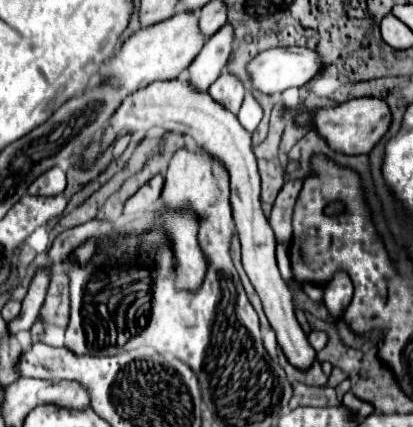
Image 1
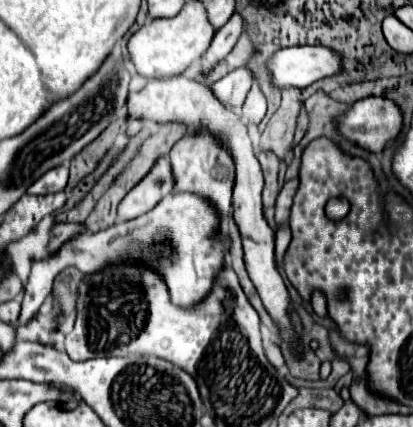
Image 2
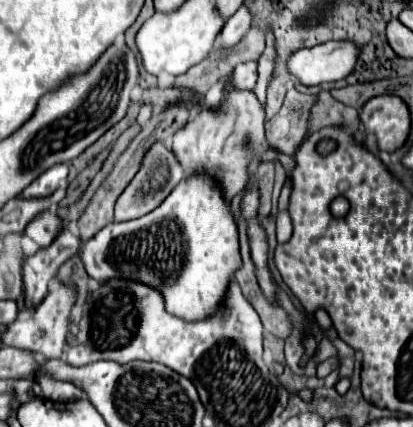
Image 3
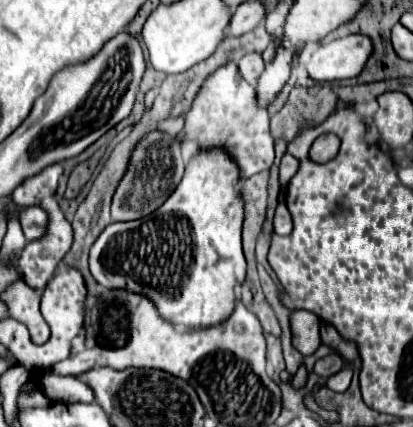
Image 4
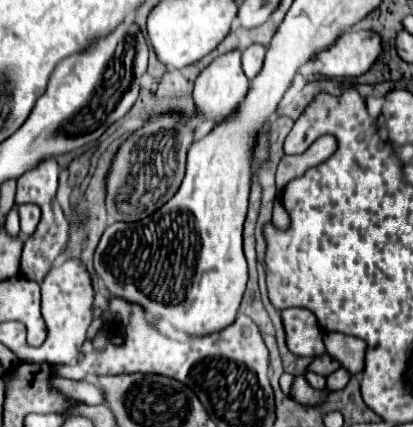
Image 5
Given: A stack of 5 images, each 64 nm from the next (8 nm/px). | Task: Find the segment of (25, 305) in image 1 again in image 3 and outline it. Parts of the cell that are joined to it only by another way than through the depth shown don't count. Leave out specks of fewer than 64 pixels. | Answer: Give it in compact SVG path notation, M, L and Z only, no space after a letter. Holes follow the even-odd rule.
M204 176L182 180L156 210L136 220L112 222L88 242L82 242L66 227L54 244L26 260L24 300L28 310L34 310L44 300L48 282L54 280L58 268L76 254L80 254L88 276L98 282L124 276L152 284L164 294L166 310L186 320L210 316L224 300L228 282L240 266L238 230L228 204L218 186Z

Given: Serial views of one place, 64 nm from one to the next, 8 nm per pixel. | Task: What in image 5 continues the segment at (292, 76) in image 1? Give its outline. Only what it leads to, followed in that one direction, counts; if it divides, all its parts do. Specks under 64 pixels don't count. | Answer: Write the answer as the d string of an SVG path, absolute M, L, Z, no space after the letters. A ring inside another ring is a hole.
M356 28L354 32L342 34L332 48L326 48L324 52L318 52L318 54L312 58L312 62L322 60L322 70L320 70L320 74L326 76L326 78L356 78L356 76L362 76L362 74L374 64L374 60L376 60L378 54L380 54L380 48L382 48L382 46L380 46L380 36L378 36L376 32Z

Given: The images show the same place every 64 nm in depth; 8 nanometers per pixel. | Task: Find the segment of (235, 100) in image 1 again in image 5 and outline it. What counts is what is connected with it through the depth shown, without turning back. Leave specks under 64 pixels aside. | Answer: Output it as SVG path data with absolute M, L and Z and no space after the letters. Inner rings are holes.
M252 44L242 52L242 70L248 76L248 80L252 80L260 72L264 64L264 54L266 54L266 48L260 44Z

